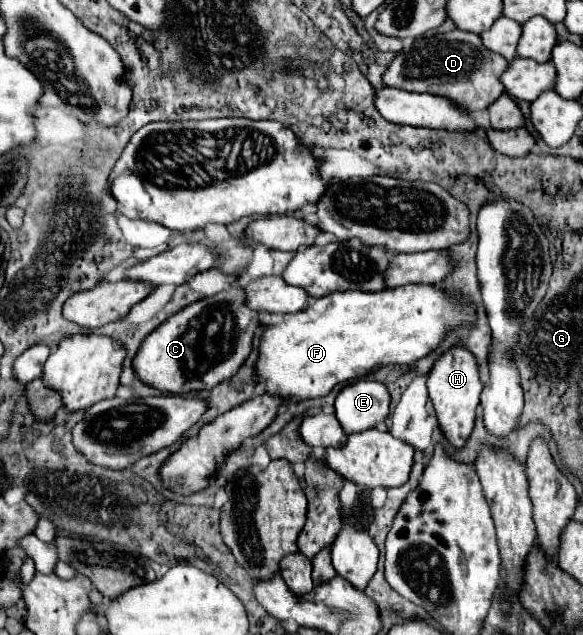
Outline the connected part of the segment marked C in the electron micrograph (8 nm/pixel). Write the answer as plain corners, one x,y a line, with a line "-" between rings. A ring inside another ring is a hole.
234,282
228,290
208,296
200,302
194,302
182,308
178,314
170,316
164,324
160,324
142,342
138,354
132,360
132,368
144,384
166,394
186,394
186,392
200,392
206,388
214,388
222,380
228,380
230,376
234,376
240,364
248,358
250,348
252,348
252,336
258,326
256,316
258,312
252,312
250,308
244,306
244,290
240,288
238,282

